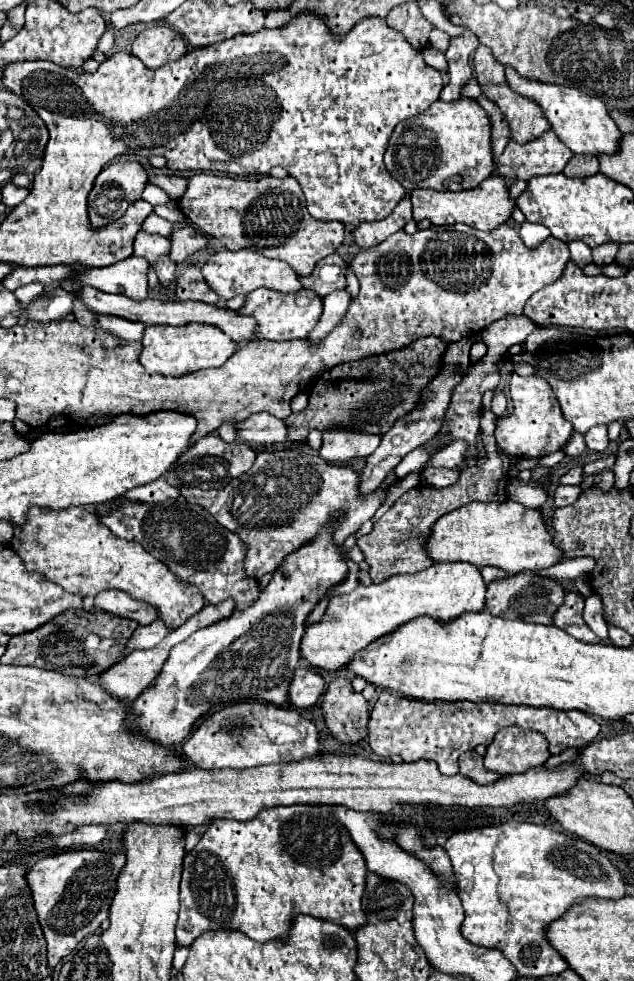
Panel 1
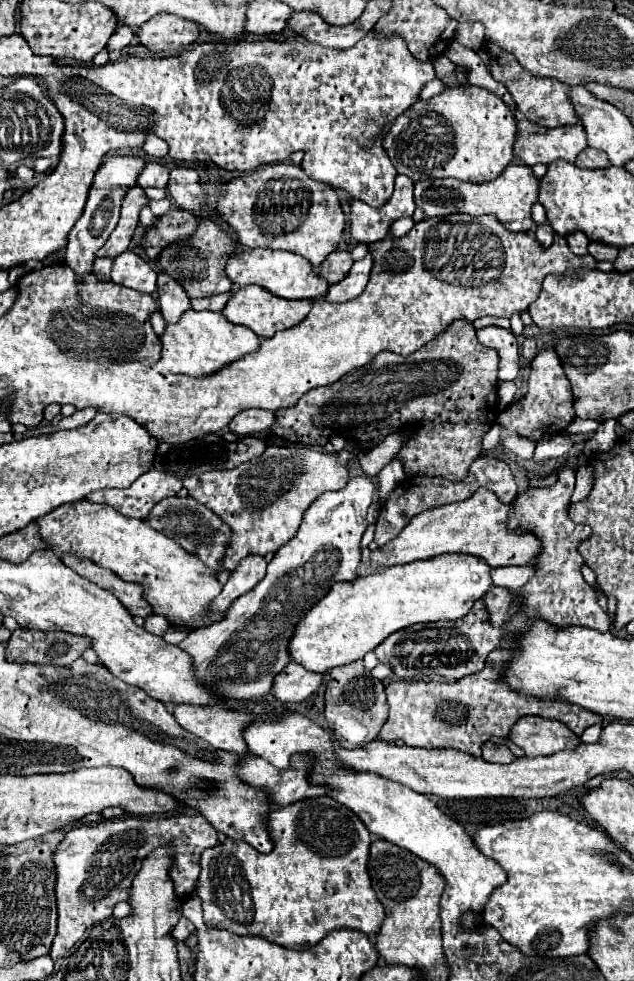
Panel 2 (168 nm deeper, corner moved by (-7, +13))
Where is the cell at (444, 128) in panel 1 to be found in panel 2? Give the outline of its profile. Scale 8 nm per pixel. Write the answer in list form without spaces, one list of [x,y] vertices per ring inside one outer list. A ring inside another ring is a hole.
[[[462,85],[444,89],[430,101],[416,101],[394,121],[384,137],[384,149],[394,169],[412,181],[454,177],[482,183],[496,179],[510,165],[516,133],[516,119],[502,99],[482,87]]]

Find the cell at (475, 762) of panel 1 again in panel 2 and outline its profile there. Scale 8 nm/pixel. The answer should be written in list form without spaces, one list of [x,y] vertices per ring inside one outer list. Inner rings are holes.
[[[488,741],[484,743],[482,747],[482,759],[490,761],[490,763],[512,763],[516,755],[504,745],[504,743],[494,743],[494,741]]]

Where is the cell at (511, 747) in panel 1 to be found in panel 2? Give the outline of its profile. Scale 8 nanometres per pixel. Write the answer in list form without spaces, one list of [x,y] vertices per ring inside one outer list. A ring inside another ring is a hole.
[[[522,717],[508,739],[522,747],[528,757],[554,755],[564,749],[576,749],[582,743],[562,721],[542,717]]]

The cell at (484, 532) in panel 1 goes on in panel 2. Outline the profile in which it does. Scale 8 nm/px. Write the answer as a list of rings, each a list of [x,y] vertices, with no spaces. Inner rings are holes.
[[[478,489],[470,499],[460,503],[450,503],[422,511],[416,515],[408,527],[390,543],[370,553],[370,567],[390,567],[404,565],[412,561],[432,559],[444,553],[468,553],[484,559],[490,567],[508,567],[508,565],[528,565],[540,553],[540,541],[532,533],[506,531],[510,505],[502,505],[496,495],[488,489]]]

